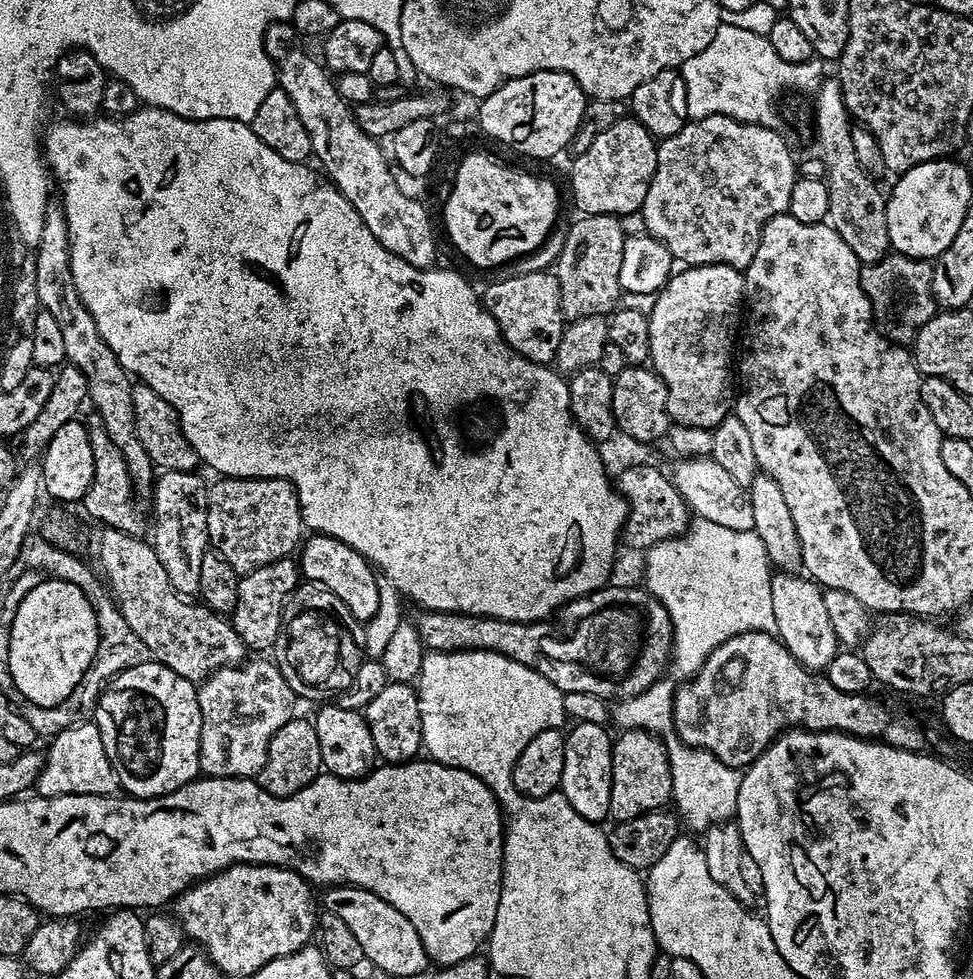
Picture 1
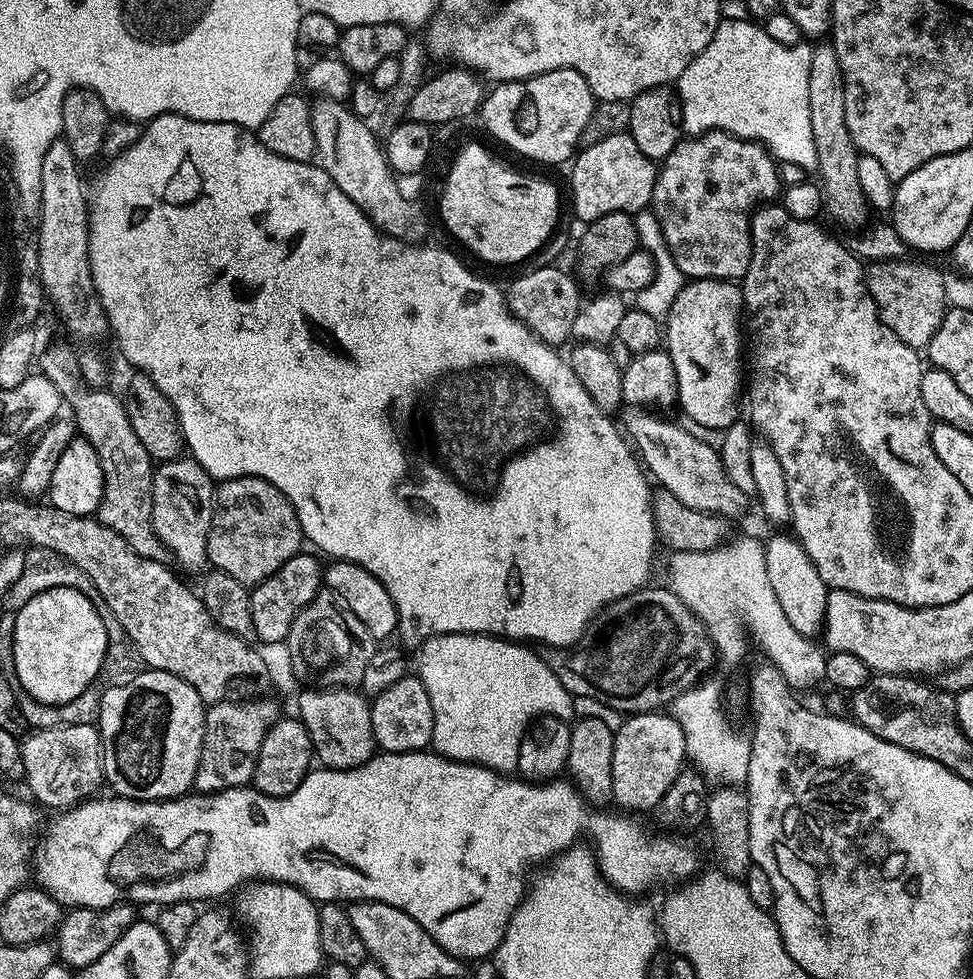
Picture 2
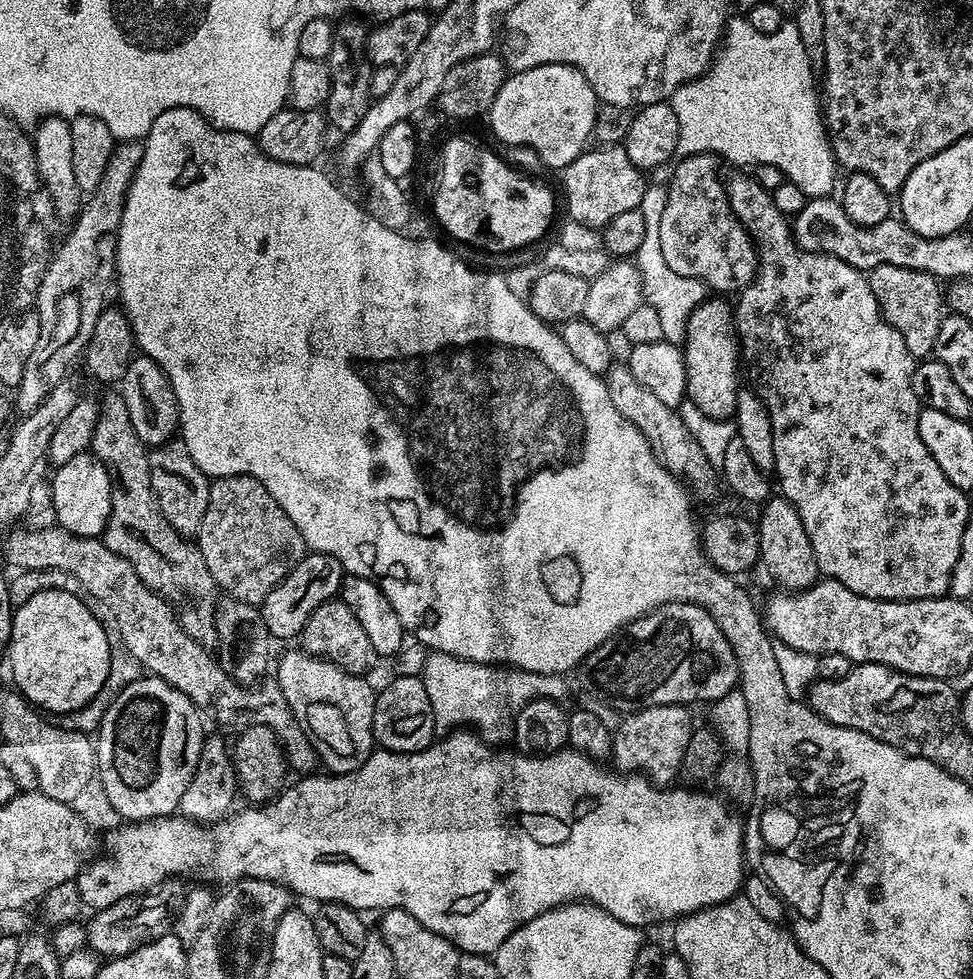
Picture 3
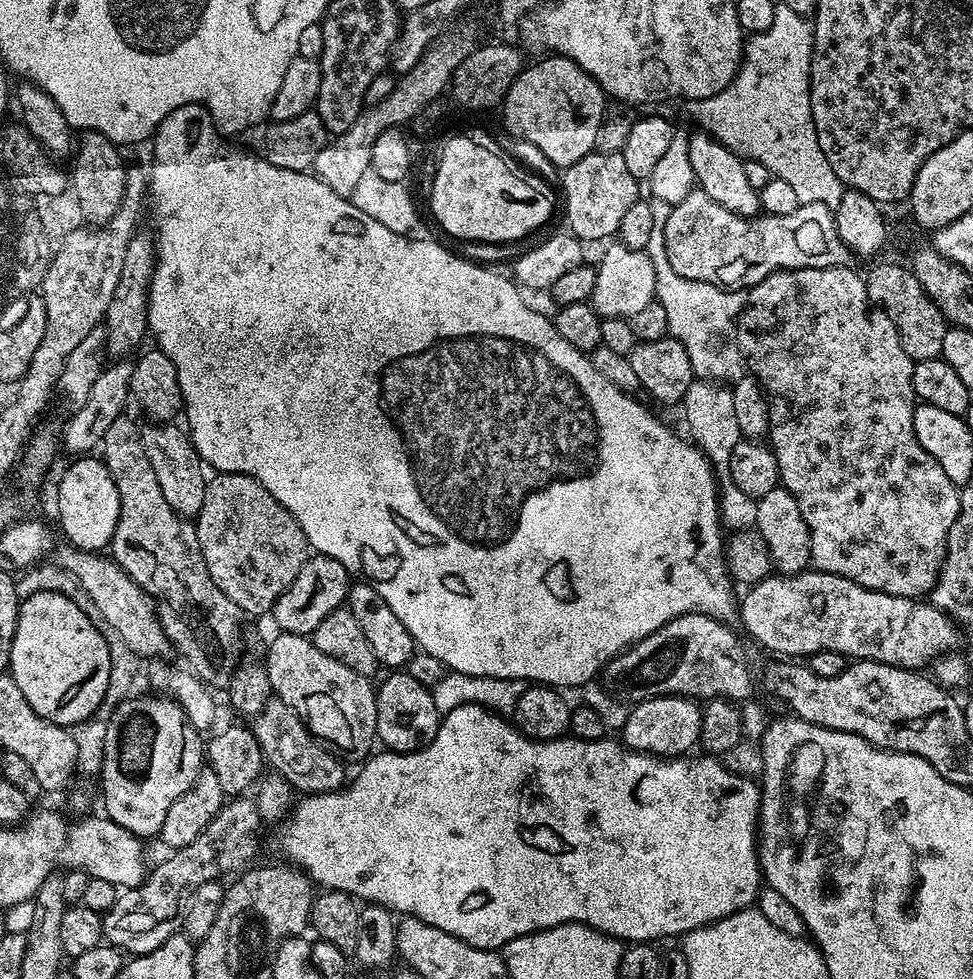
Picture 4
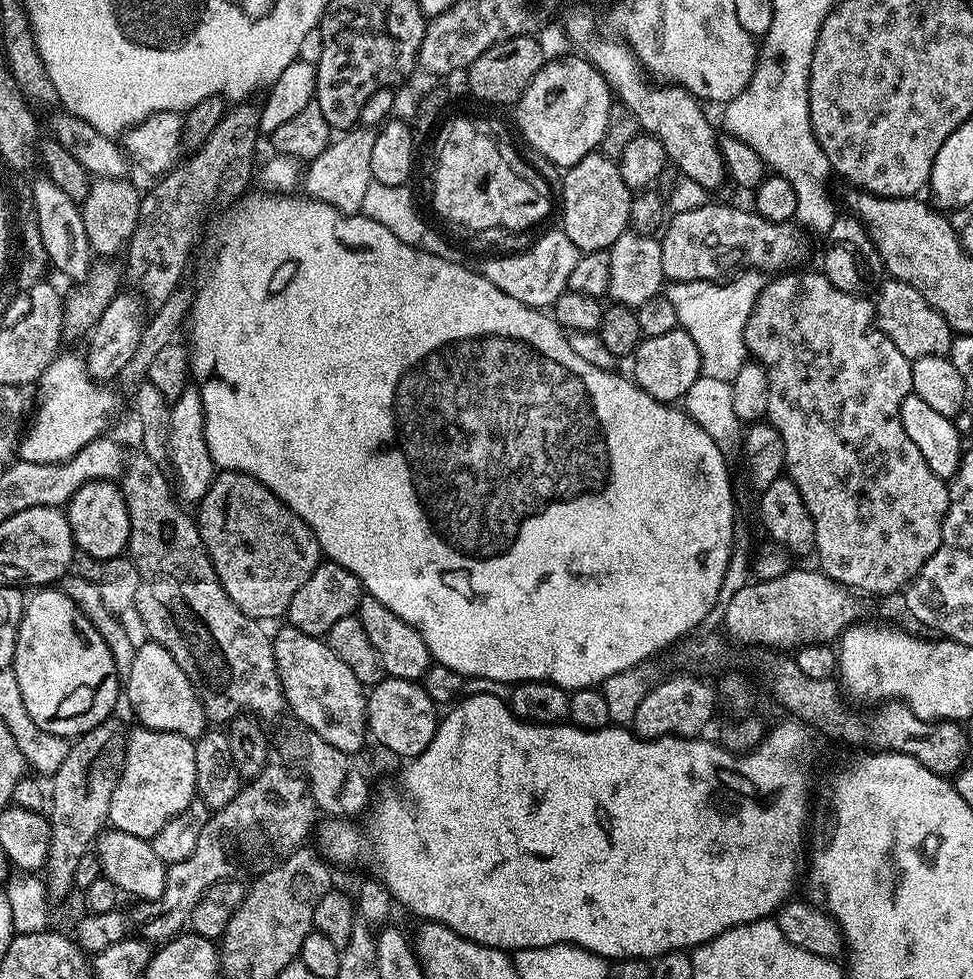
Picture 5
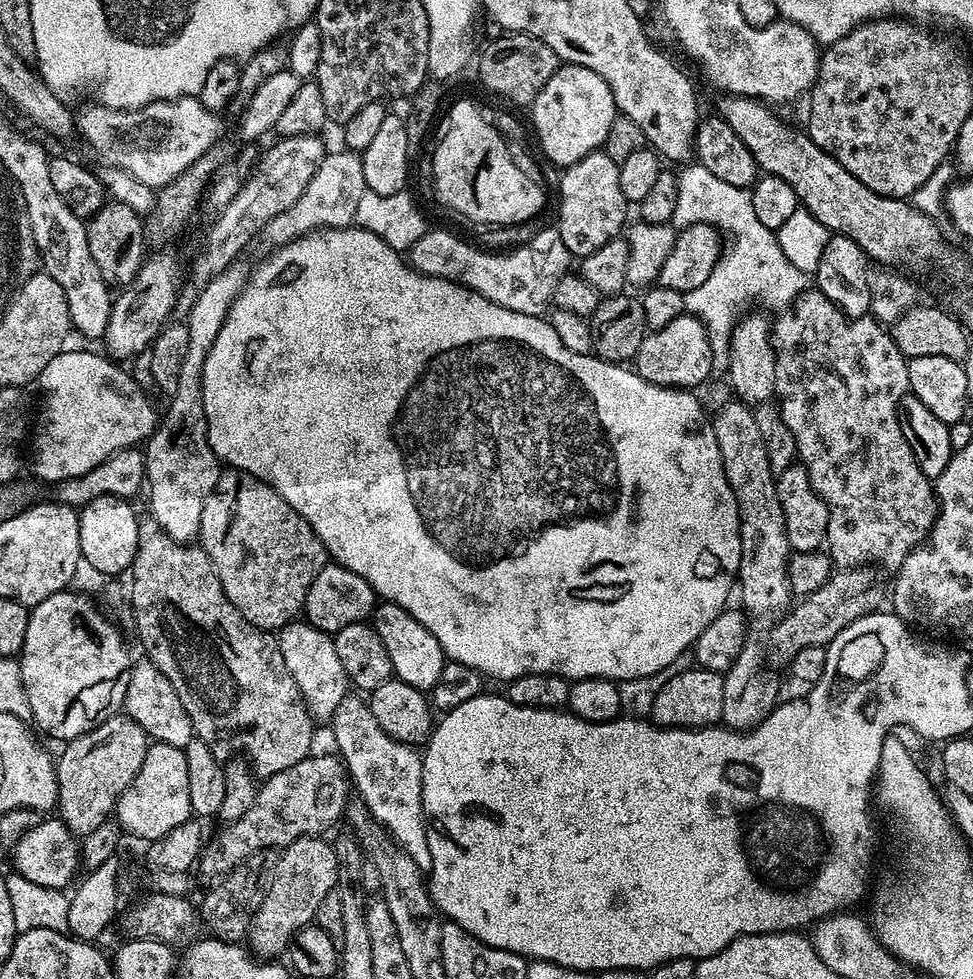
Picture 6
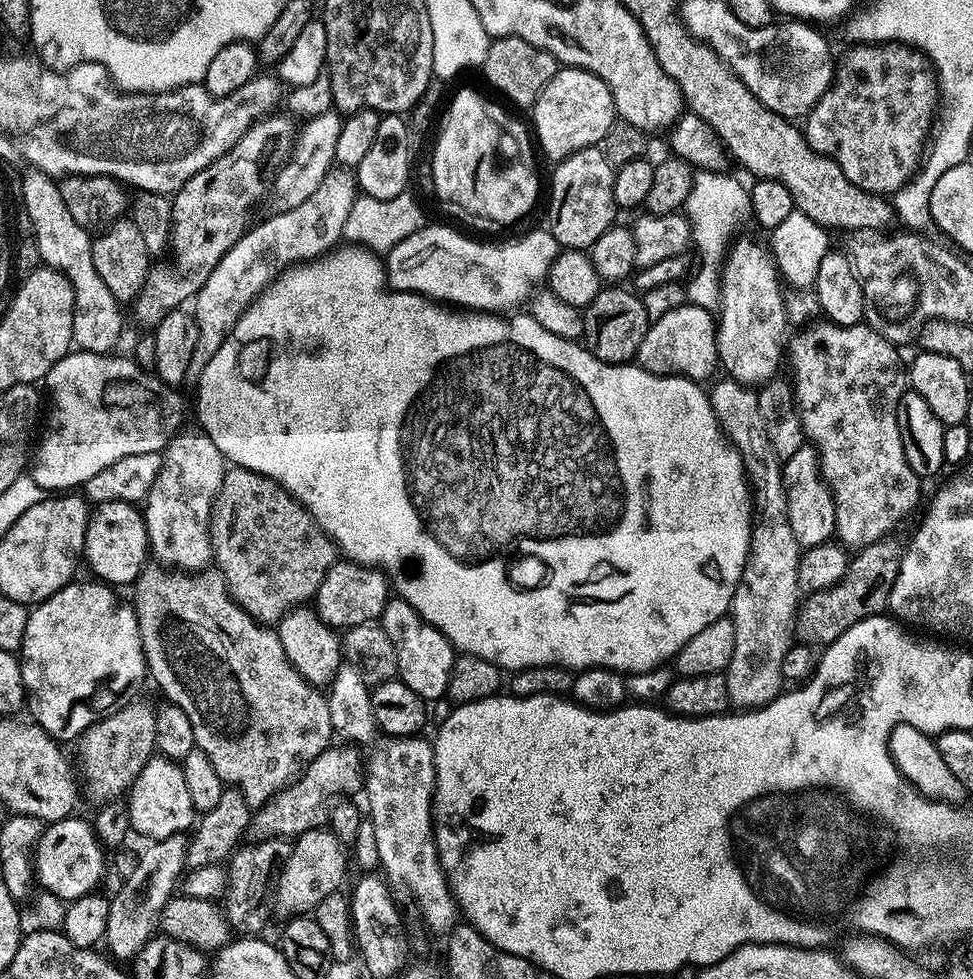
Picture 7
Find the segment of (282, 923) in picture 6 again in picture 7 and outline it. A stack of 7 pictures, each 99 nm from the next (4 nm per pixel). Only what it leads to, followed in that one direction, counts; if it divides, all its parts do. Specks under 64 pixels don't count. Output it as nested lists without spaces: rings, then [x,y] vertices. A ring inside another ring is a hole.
[[[311,828],[295,837],[292,844],[292,853],[280,875],[276,887],[277,905],[285,904],[292,914],[308,914],[326,898],[326,894],[334,894],[341,887],[344,880],[344,871],[350,866],[350,856],[346,845],[332,833],[331,828]]]

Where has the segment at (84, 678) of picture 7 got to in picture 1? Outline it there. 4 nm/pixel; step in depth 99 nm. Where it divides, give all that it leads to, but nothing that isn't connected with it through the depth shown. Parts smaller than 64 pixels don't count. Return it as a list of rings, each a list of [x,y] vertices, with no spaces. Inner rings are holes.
[[[53,578],[41,579],[24,595],[8,637],[13,689],[42,707],[54,707],[81,684],[99,644],[98,622],[86,595],[78,585]]]

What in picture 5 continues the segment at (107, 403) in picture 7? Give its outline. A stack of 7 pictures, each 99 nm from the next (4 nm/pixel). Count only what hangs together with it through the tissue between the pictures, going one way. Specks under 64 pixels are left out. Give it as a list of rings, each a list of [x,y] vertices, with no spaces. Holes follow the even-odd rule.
[[[57,355],[55,360],[46,366],[46,370],[41,374],[38,381],[40,388],[40,397],[36,400],[36,417],[32,420],[32,425],[23,429],[20,438],[20,447],[18,449],[19,459],[26,462],[38,462],[39,464],[61,464],[78,450],[82,450],[90,442],[101,439],[104,432],[112,424],[112,419],[116,416],[116,407],[119,406],[120,400],[111,392],[109,385],[104,382],[97,382],[88,375],[88,367],[84,365],[83,359],[77,356]]]

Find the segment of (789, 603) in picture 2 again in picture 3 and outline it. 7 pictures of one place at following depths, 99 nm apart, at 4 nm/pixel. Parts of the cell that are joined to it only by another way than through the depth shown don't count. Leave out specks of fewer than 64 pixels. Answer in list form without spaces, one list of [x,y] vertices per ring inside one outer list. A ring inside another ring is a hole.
[[[776,494],[764,501],[762,511],[764,511],[764,513],[761,514],[760,520],[758,519],[762,568],[764,564],[765,570],[784,587],[781,589],[787,590],[792,594],[803,592],[805,588],[816,583],[818,579],[818,569],[816,559],[814,558],[812,543],[808,537],[808,531],[806,530],[806,526],[802,526],[802,518],[798,518],[798,510],[785,496]]]

